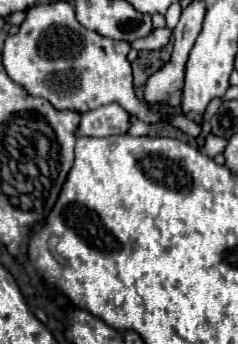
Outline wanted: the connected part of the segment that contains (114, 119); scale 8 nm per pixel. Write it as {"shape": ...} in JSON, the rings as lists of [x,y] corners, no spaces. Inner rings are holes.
{"shape":[[[119,104],[99,106],[97,110],[89,110],[81,116],[79,136],[113,136],[125,134],[129,130],[129,112]]]}

